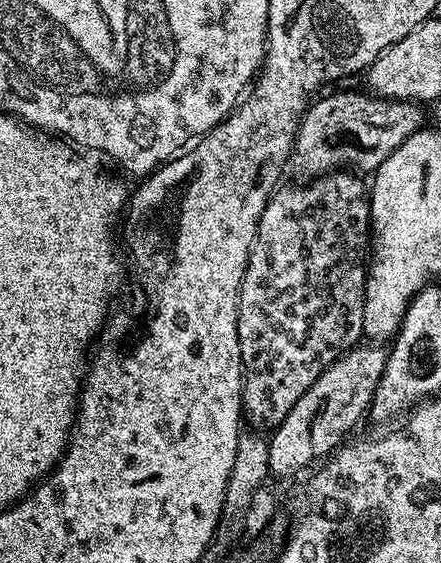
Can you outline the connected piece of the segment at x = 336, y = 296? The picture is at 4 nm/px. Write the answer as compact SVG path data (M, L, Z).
M334 170L324 176L318 176L305 182L302 188L278 187L270 196L267 206L257 223L255 242L249 251L247 270L243 274L243 282L237 295L237 314L241 334L241 378L242 381L251 376L285 376L285 356L289 356L289 348L293 348L293 372L297 368L313 368L313 372L323 374L329 366L352 348L363 336L363 302L365 301L365 277L367 275L367 249L371 244L369 226L369 192L360 175L349 170Z

